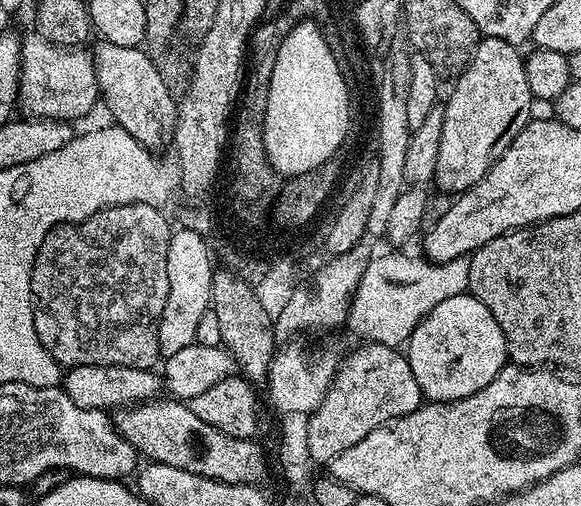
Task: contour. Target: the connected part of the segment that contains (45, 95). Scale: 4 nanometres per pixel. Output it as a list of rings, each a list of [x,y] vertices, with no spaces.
[[[34,30],[20,42],[18,108],[38,120],[77,122],[101,99],[91,55],[84,48],[60,47],[46,41]]]

